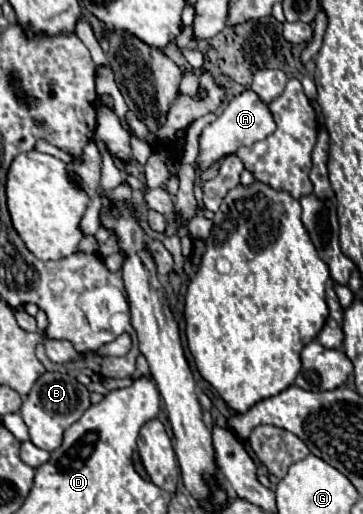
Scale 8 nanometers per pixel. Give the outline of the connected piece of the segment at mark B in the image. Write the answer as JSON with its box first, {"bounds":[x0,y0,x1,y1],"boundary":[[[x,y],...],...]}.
{"bounds":[21,373,89,451],"boundary":[[[43,373],[31,393],[23,399],[23,405],[21,405],[21,417],[25,421],[25,425],[29,427],[29,437],[31,441],[45,449],[45,451],[55,451],[59,445],[61,445],[61,439],[63,439],[63,431],[75,423],[83,413],[85,409],[89,407],[89,391],[85,385],[81,385],[73,375],[69,373]]]}

